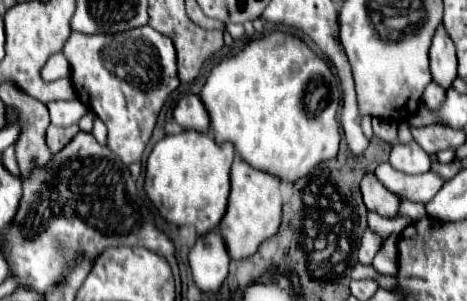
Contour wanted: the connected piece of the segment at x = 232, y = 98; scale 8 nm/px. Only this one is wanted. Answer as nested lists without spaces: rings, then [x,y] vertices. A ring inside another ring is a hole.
[[[272,32],[260,40],[254,40],[240,54],[222,60],[210,72],[200,92],[200,100],[210,116],[212,138],[218,144],[234,144],[236,154],[244,162],[290,184],[308,174],[312,166],[318,166],[328,158],[336,158],[340,142],[340,128],[336,120],[340,96],[342,92],[338,78],[332,74],[328,64],[304,42],[282,32]]]

